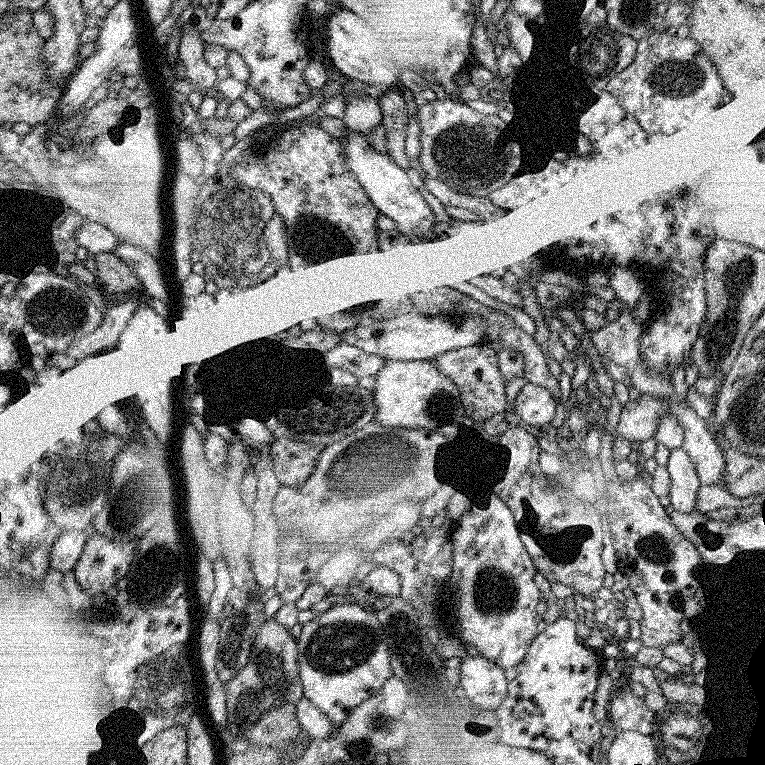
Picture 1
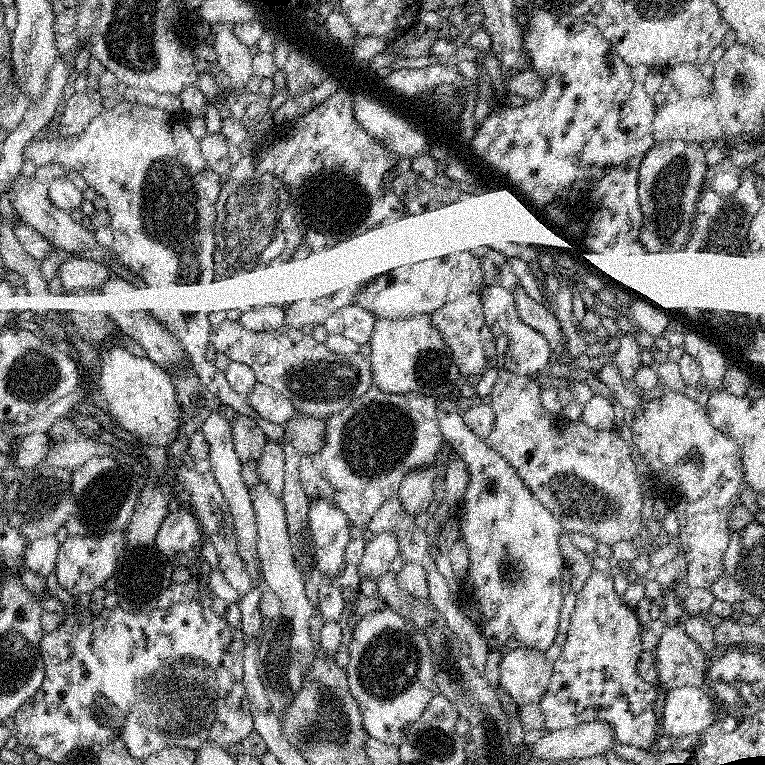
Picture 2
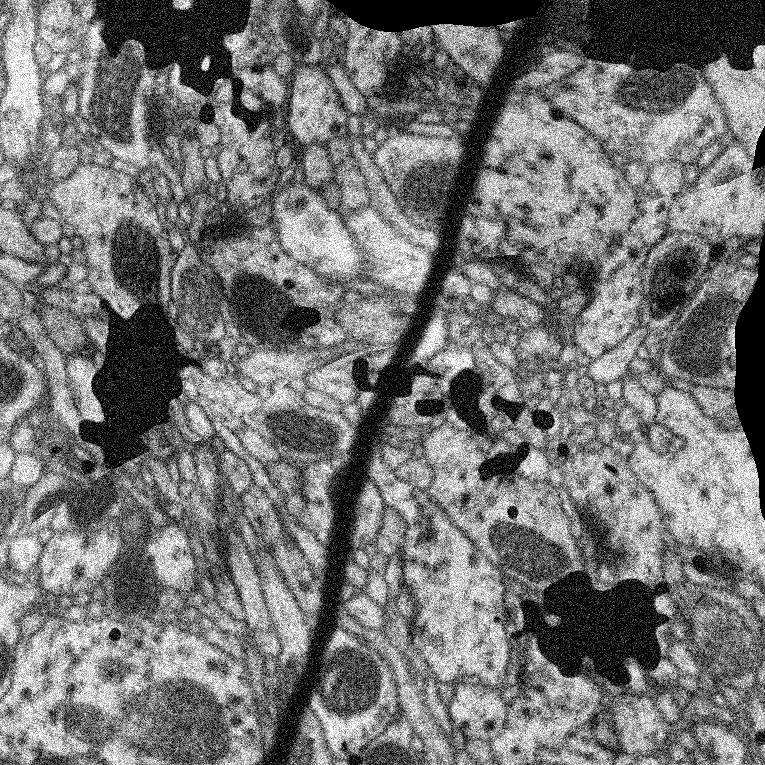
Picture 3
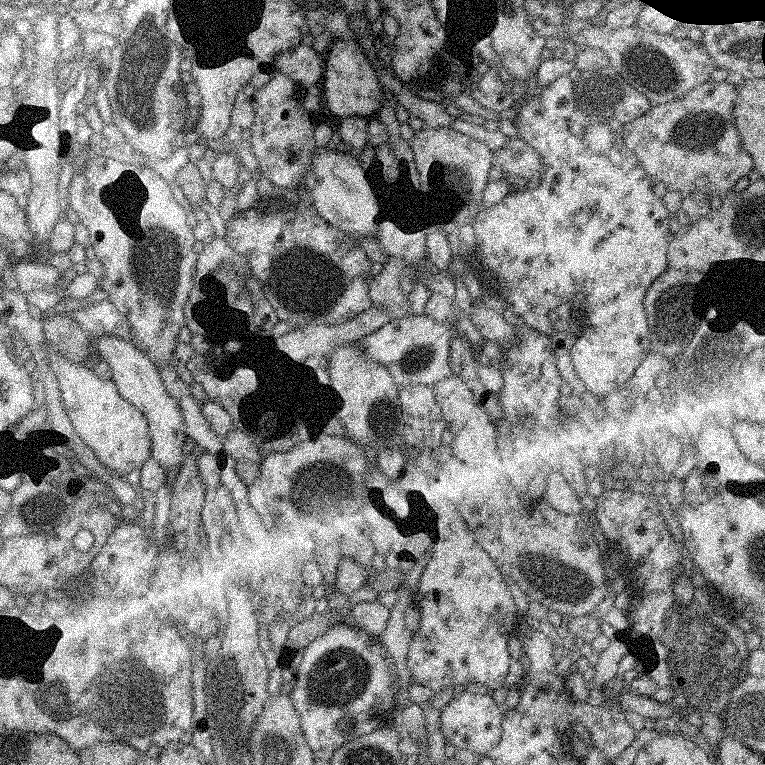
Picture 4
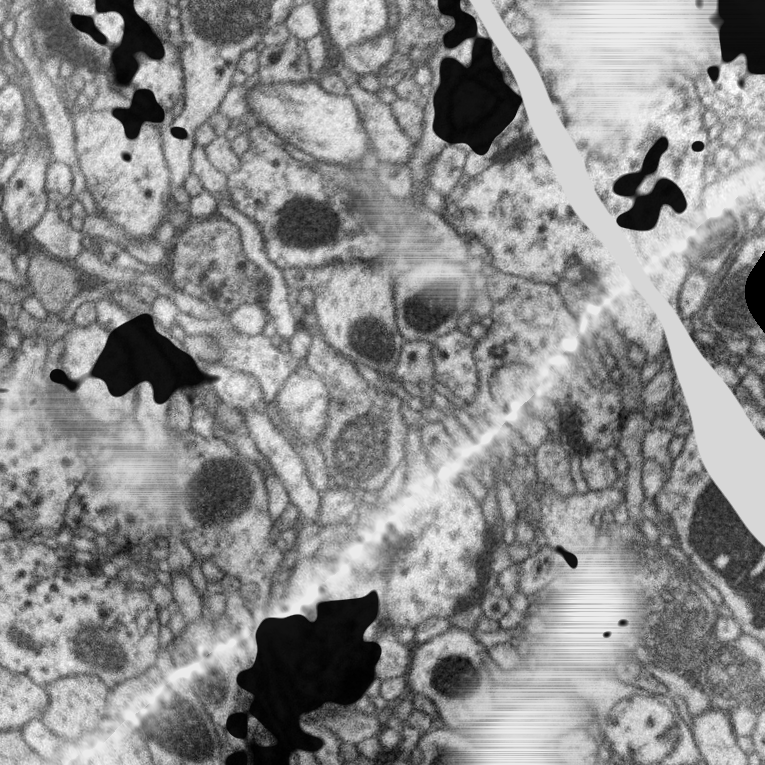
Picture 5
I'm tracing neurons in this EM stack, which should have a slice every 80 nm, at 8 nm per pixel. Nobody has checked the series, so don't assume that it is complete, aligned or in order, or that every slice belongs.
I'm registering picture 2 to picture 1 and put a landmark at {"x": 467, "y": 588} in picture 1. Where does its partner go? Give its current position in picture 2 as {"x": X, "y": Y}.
{"x": 487, "y": 573}

